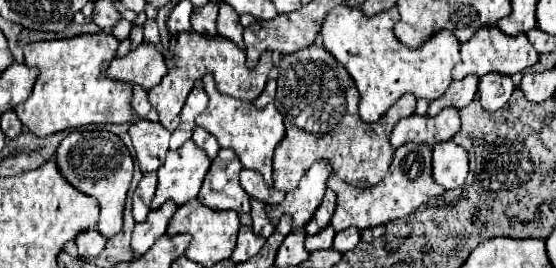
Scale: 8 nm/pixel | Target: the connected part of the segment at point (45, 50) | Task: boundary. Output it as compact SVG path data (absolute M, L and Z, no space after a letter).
M110 33L76 35L68 39L36 41L24 47L24 63L38 67L40 75L30 97L16 107L18 119L38 137L48 137L56 131L78 129L92 123L132 123L132 85L106 76L110 61L116 57L118 39Z

